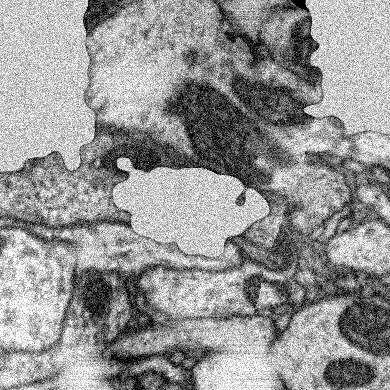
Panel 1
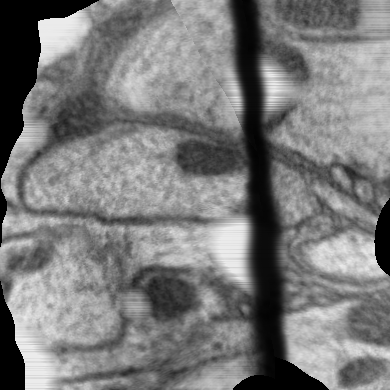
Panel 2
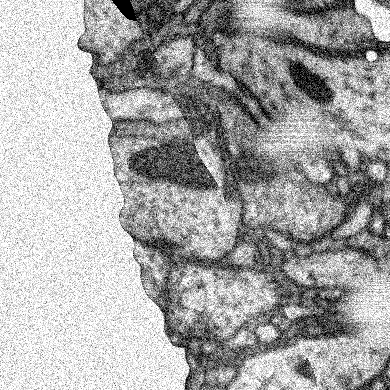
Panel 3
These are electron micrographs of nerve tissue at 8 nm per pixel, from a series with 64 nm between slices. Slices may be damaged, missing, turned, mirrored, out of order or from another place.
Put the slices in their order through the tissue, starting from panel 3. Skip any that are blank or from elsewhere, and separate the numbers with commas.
3, 2, 1

